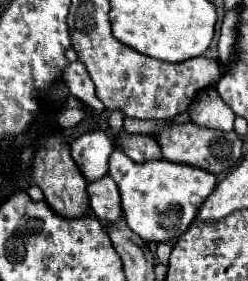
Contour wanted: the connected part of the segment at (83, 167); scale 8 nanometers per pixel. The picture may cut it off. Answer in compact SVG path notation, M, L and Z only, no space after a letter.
M89 131L71 141L71 155L87 181L101 179L107 173L107 163L113 153L113 141L105 131Z

